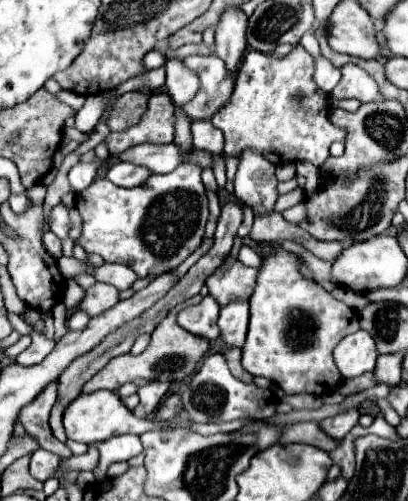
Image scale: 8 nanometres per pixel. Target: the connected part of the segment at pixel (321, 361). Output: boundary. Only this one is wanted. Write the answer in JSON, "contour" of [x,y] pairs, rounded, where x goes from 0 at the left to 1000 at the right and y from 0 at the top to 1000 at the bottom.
{"contour":[[[691,491],[642,519],[623,587],[613,591],[613,655],[593,695],[593,731],[618,750],[647,750],[701,786],[789,790],[824,778],[838,747],[814,719],[824,687],[873,663],[877,627],[824,599],[779,563],[735,547],[735,519]]]}

